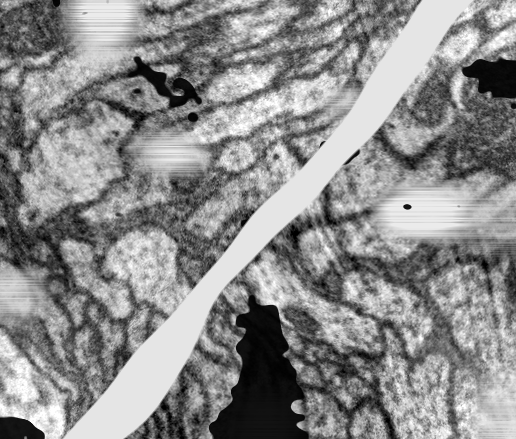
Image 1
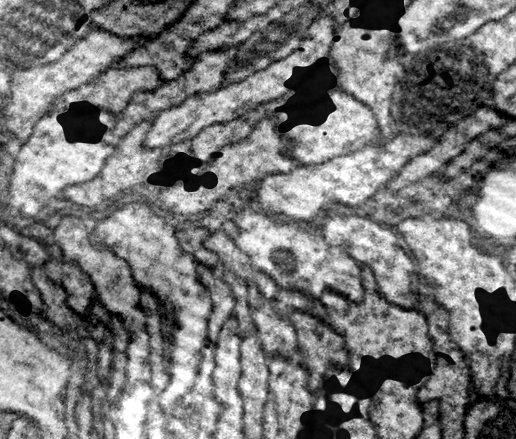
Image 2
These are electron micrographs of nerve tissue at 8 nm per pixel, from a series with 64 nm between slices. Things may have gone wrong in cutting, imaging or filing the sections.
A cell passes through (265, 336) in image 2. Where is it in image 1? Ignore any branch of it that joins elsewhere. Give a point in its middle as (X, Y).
(309, 374)

